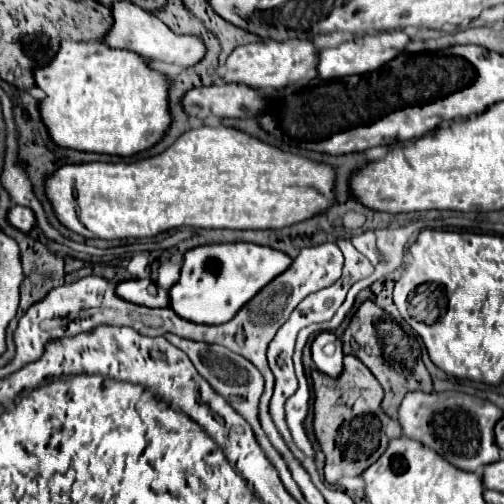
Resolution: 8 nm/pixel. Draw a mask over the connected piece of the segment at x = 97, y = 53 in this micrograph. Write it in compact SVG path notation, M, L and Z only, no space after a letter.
M67 40L55 62L35 70L35 82L47 94L41 102L43 122L63 148L129 158L153 148L171 126L167 76L131 50Z

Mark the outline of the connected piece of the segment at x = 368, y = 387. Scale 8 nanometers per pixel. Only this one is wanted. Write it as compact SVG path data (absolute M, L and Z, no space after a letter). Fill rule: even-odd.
M345 356L345 368L339 378L329 378L319 370L313 370L315 390L315 434L327 456L325 480L337 484L343 476L363 474L387 448L389 440L401 436L401 424L391 420L381 410L383 388L371 370L355 356ZM335 382L335 388L333 388Z

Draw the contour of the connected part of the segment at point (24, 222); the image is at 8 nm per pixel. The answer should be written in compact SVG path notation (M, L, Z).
M11 206L9 222L21 232L29 232L35 226L35 214L25 206Z

